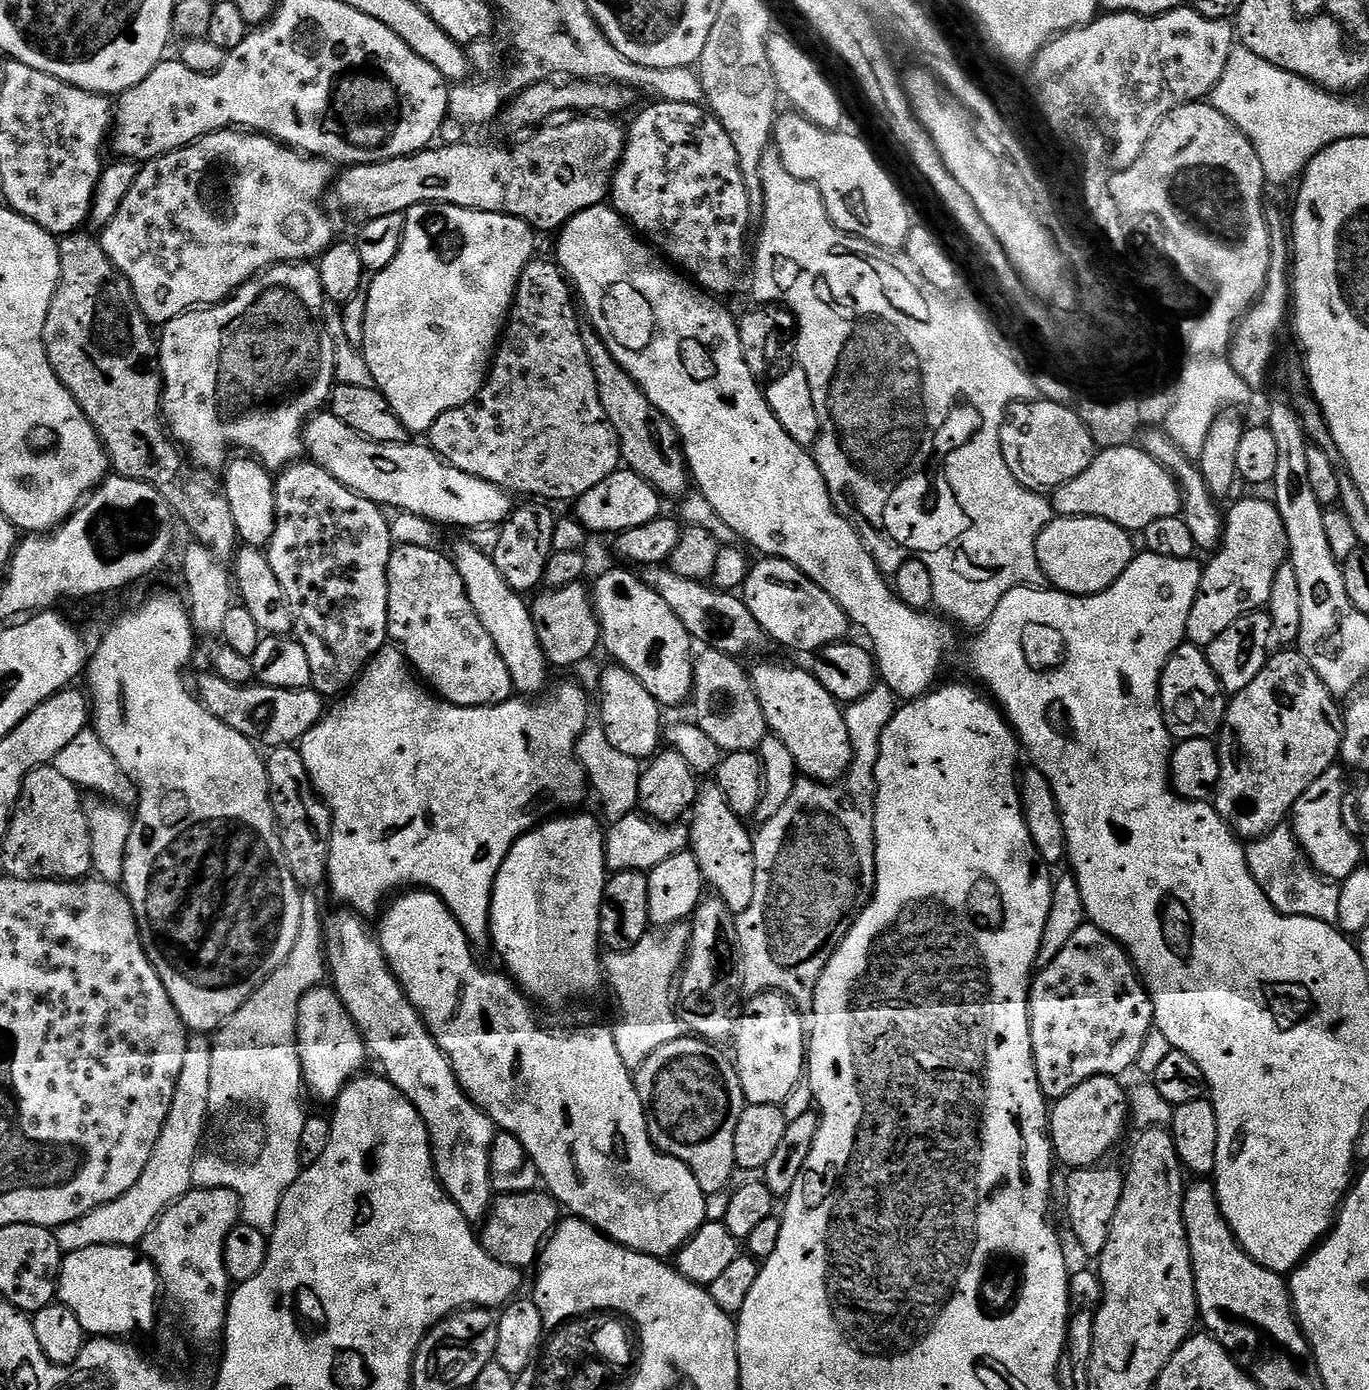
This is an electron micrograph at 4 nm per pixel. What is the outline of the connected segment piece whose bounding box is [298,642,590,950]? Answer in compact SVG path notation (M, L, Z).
M391 642L379 648L372 655L372 661L360 673L360 679L348 689L343 698L333 703L337 703L333 708L331 705L325 711L324 719L319 720L300 739L298 745L302 762L306 762L312 788L332 814L332 837L330 838L326 888L332 891L333 898L338 903L345 904L348 907L345 909L351 910L355 915L369 918L368 916L374 915L376 911L379 913L385 901L401 890L416 889L435 892L440 901L454 914L454 918L462 926L473 949L481 950L480 948L484 947L487 949L492 927L492 887L498 870L502 870L502 862L506 862L506 854L510 854L510 850L521 836L532 831L549 814L557 810L575 809L572 807L582 803L584 795L589 795L590 792L588 776L584 772L584 767L576 760L576 743L590 723L588 696L576 684L560 684L556 689L554 688L545 691L537 699L541 699L537 704L531 704L528 701L531 699L528 698L513 698L507 700L505 704L494 704L491 708L463 708L457 704L449 704L448 701L433 695L412 671L401 648L397 648Z

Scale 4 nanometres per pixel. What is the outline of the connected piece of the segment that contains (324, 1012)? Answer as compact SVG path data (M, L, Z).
M331 987L311 988L298 1006L296 1045L307 1091L320 1100L335 1101L341 1090L365 1071L366 1049L346 1006Z

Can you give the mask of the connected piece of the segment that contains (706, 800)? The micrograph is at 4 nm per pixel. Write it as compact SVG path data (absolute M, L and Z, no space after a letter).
M714 782L701 787L696 794L696 803L690 809L690 851L702 870L707 887L712 888L724 899L726 907L732 914L739 914L750 910L750 902L754 902L754 886L756 885L756 863L754 862L754 836L743 819L730 810L730 802L726 802L726 794Z

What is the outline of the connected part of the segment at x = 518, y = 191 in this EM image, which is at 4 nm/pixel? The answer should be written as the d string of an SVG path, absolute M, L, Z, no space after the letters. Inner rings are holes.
M584 114L579 118L568 118L565 120L568 120L565 124L552 122L547 126L537 127L531 134L525 135L528 137L521 144L516 144L513 148L503 148L500 144L470 144L471 142L463 142L448 147L432 146L425 151L417 152L415 156L405 156L398 160L387 160L381 164L353 164L345 167L341 171L344 173L341 176L339 173L338 179L335 181L334 192L336 188L336 200L346 211L353 212L356 216L364 216L363 218L367 218L368 220L373 220L386 214L394 214L395 212L407 213L409 208L413 208L419 204L453 204L454 206L462 206L470 210L500 212L503 216L517 216L519 220L525 220L537 233L543 234L543 232L552 231L552 233L555 233L580 212L586 211L587 208L599 208L609 199L612 191L612 179L624 153L624 142L626 139L625 125L623 123L620 125L616 121L619 119L613 118L608 114Z

